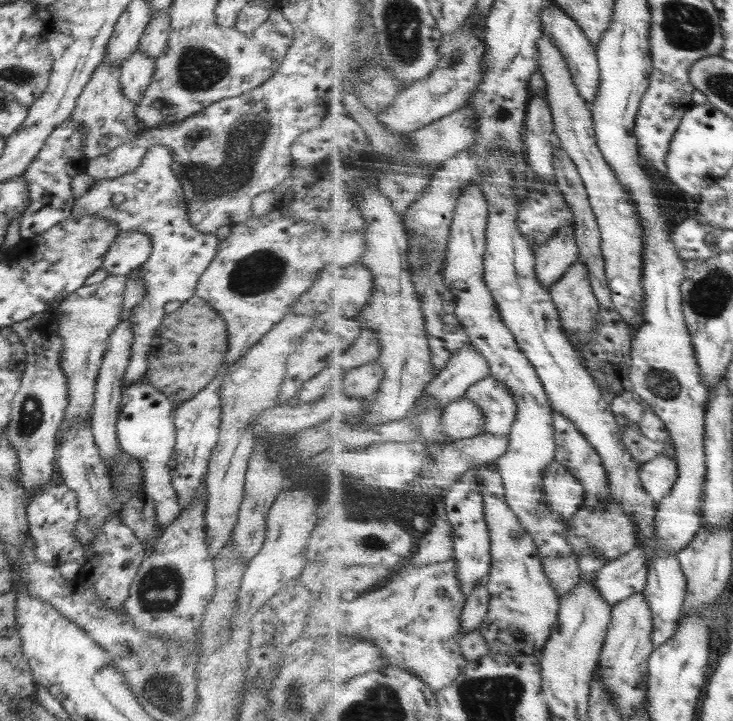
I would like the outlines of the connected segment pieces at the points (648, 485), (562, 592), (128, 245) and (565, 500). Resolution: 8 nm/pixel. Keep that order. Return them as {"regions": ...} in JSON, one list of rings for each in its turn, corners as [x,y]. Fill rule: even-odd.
{"regions":[[[[660,456],[641,468],[644,489],[652,496],[656,504],[662,503],[676,487],[680,479],[679,462],[668,456]]],[[[576,554],[547,558],[543,565],[552,587],[560,597],[571,594],[582,581],[582,576],[579,575],[579,557]]],[[[122,232],[105,252],[102,268],[111,275],[127,277],[148,260],[152,251],[152,239],[143,232]]],[[[552,462],[544,478],[545,498],[554,513],[570,522],[584,506],[589,505],[587,489],[580,477],[568,466]]]]}

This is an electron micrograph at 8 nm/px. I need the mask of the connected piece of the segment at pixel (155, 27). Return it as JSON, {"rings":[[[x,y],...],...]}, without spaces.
{"rings":[[[154,12],[150,23],[146,26],[140,38],[139,48],[150,58],[158,58],[167,49],[170,20],[167,12]]]}

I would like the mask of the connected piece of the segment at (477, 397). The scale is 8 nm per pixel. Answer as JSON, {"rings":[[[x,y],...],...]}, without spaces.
{"rings":[[[490,375],[488,378],[481,380],[470,388],[466,395],[468,398],[475,400],[477,405],[481,406],[485,412],[485,420],[487,420],[487,423],[483,430],[484,435],[511,436],[513,424],[517,421],[518,403],[513,397],[512,391],[501,380]]]}

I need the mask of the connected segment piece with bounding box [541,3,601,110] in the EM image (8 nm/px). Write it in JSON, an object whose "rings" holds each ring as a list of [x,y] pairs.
{"rings":[[[556,3],[550,4],[546,10],[542,11],[542,21],[544,21],[544,36],[550,37],[558,48],[564,53],[565,59],[570,65],[572,74],[575,76],[575,83],[580,88],[580,94],[586,98],[588,106],[594,110],[598,92],[601,85],[601,66],[599,61],[598,46],[594,45],[586,33],[582,31],[580,24],[573,20],[569,13],[563,11]]]}

